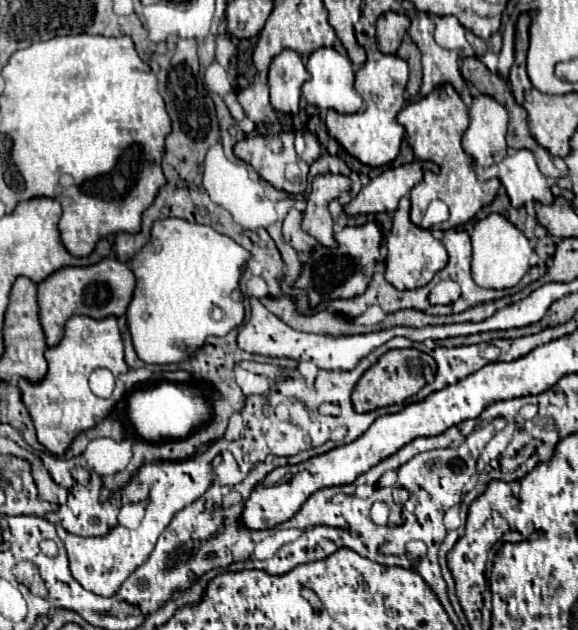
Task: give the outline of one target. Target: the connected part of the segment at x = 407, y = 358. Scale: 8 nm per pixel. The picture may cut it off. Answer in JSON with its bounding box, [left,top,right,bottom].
[351,348,437,412]

